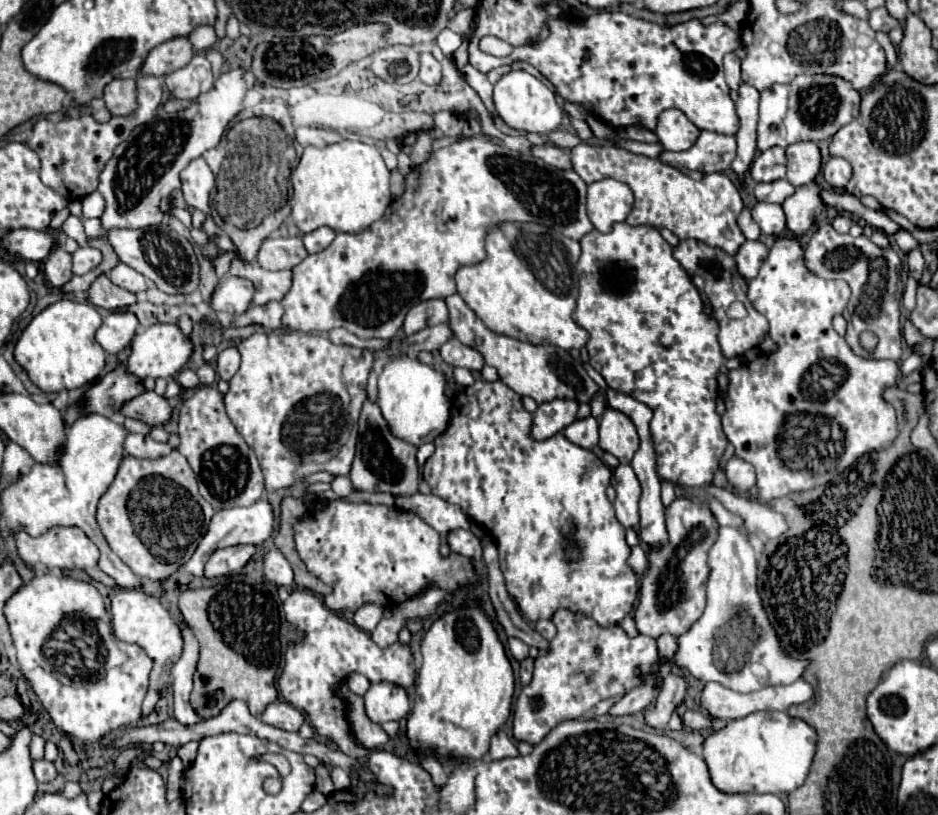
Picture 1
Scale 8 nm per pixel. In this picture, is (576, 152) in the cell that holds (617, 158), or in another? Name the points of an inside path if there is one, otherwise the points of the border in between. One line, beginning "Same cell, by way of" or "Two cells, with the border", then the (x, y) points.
Same cell, by way of (607, 149)

